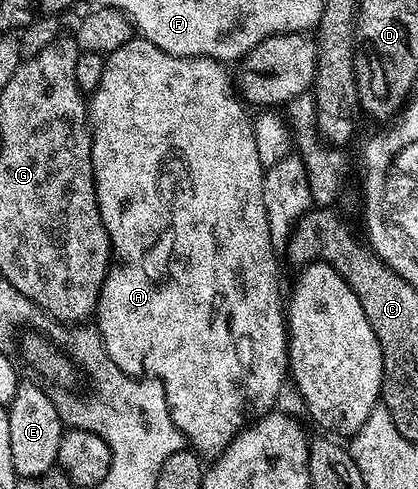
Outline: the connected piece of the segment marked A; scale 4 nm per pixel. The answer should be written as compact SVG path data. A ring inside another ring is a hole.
M136 35L122 47L107 54L102 79L98 87L91 90L86 101L90 159L98 166L102 207L106 211L108 230L113 238L112 262L100 284L100 298L94 314L95 328L110 357L125 371L131 370L131 365L141 365L144 368L141 370L147 376L156 377L163 383L168 414L184 434L187 444L196 453L205 458L208 456L208 459L219 457L222 450L245 428L249 419L264 415L275 406L272 404L279 399L280 388L284 381L286 385L286 378L290 373L286 301L282 293L280 297L280 265L276 262L278 252L271 245L270 224L263 198L266 168L259 161L253 118L248 117L249 110L245 102L234 96L233 86L231 89L225 83L224 69L221 62L210 57L179 57L162 51L162 47L154 47L154 43Z

